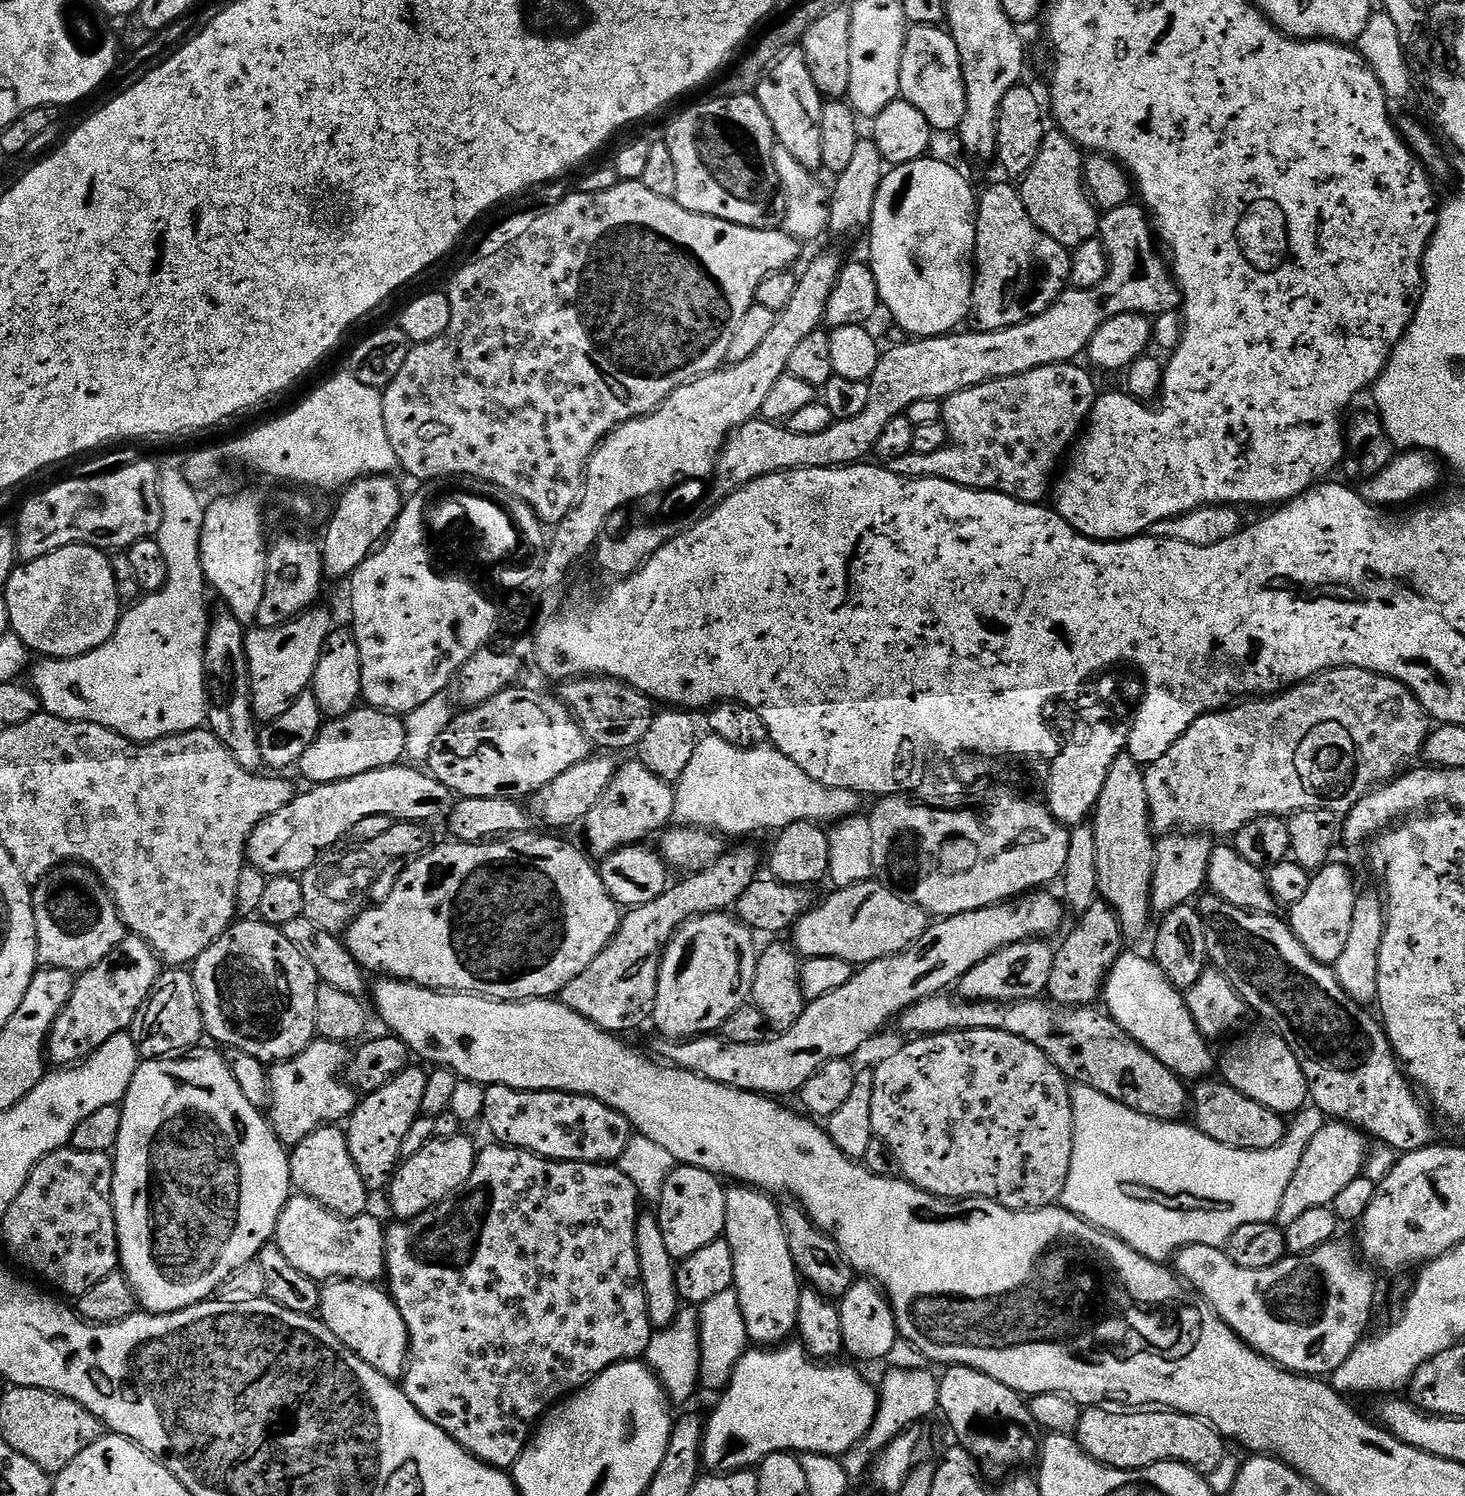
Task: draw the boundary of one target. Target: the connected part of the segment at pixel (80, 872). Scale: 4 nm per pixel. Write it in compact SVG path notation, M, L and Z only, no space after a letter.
M69 862L53 868L48 875L35 881L32 888L32 909L36 923L36 959L46 968L65 968L70 973L79 974L93 968L102 958L123 942L126 929L120 920L116 903L104 887L104 881L84 864Z

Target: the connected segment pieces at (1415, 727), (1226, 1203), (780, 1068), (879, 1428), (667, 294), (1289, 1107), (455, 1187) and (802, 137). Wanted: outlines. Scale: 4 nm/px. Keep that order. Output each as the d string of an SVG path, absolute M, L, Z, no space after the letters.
M1361 668L1327 669L1319 676L1305 680L1302 684L1294 684L1290 688L1285 688L1283 692L1269 695L1267 698L1248 698L1243 702L1236 702L1227 708L1222 708L1219 712L1208 712L1205 716L1199 716L1177 738L1174 746L1170 746L1170 750L1166 750L1166 754L1162 754L1162 758L1158 758L1158 762L1144 768L1151 827L1160 834L1172 834L1177 830L1183 830L1188 834L1208 833L1213 837L1231 838L1246 822L1259 816L1287 818L1302 808L1314 808L1333 814L1347 813L1348 809L1355 806L1367 792L1371 792L1373 788L1393 779L1405 767L1403 764L1415 752L1417 755L1417 752L1423 747L1424 739L1428 736L1429 731L1430 717L1428 713L1418 702L1414 693L1404 684L1399 684L1389 676L1379 676L1376 672L1367 672Z
M1073 1083L1072 1153L1070 1170L1059 1203L1088 1224L1117 1236L1147 1260L1164 1262L1187 1244L1222 1246L1238 1226L1246 1222L1269 1222L1280 1209L1282 1194L1294 1178L1302 1154L1326 1117L1319 1108L1308 1106L1287 1125L1282 1142L1270 1150L1247 1152L1214 1142L1191 1123L1155 1120L1138 1114L1085 1084Z
M1033 890L1015 902L1001 902L993 904L991 908L979 908L973 912L937 919L929 923L922 938L915 940L905 952L857 967L844 986L838 986L838 990L805 1003L802 1018L798 1018L798 1022L794 1022L790 1030L773 1035L773 1040L765 1038L758 1044L729 1044L722 1043L719 1035L705 1034L685 1039L683 1042L665 1043L663 1059L675 1067L684 1068L702 1078L710 1078L714 1082L743 1092L759 1092L769 1098L784 1098L780 1096L786 1095L787 1092L799 1093L806 1078L810 1078L810 1074L817 1072L826 1062L855 1057L855 1052L879 1028L886 1027L888 1020L895 1021L900 1013L910 1006L931 996L941 995L951 984L953 987L960 981L973 966L995 954L998 949L1011 944L1022 944L1029 938L1047 937L1047 932L1054 931L1064 920L1065 909L1057 897L1056 900L1048 890Z
M887 1369L882 1384L878 1386L878 1401L875 1422L872 1428L855 1447L840 1458L849 1479L856 1480L869 1471L871 1462L890 1441L901 1432L913 1427L914 1422L936 1412L939 1409L940 1383L936 1374L927 1369Z
M620 180L610 190L601 192L581 192L573 190L565 200L560 200L557 204L552 204L549 208L544 208L541 212L520 212L517 216L512 216L509 220L504 220L484 241L480 244L480 249L476 252L476 257L469 264L464 264L452 276L452 281L446 285L448 301L450 302L450 326L438 338L430 342L412 344L406 354L406 362L402 362L402 370L398 370L398 375L390 386L382 390L382 419L386 422L386 438L390 438L390 446L394 446L394 454L398 458L400 468L408 471L414 479L419 482L429 480L446 480L453 476L463 476L469 480L481 480L490 482L495 488L500 488L510 495L518 497L522 502L526 502L536 511L536 516L541 524L545 526L555 526L562 518L580 501L580 493L584 490L584 472L588 468L590 458L594 450L600 443L614 431L618 424L625 424L627 420L636 420L640 416L648 416L662 403L674 390L678 390L683 384L705 376L708 372L715 372L727 361L730 342L734 339L734 330L738 330L738 322L742 322L742 317L746 315L746 310L750 310L756 302L756 291L758 282L775 272L787 272L793 267L792 263L800 256L801 241L796 240L786 231L780 228L747 228L738 226L734 222L726 222L722 218L710 218L702 214L694 214L686 210L674 198L662 198L662 194L654 194L651 190L646 190L643 180Z
M1271 1031L1256 1032L1249 1040L1236 1044L1228 1053L1222 1056L1222 1068L1224 1064L1223 1083L1228 1084L1234 1090L1246 1094L1246 1098L1254 1098L1262 1106L1281 1114L1296 1114L1309 1103L1308 1083L1304 1077L1302 1066L1298 1066L1298 1058L1288 1049L1283 1040L1277 1038Z
M467 1134L441 1140L434 1138L418 1154L407 1157L397 1167L396 1175L390 1181L392 1192L392 1212L397 1221L412 1220L418 1214L430 1210L436 1204L442 1204L449 1196L460 1191L460 1188L470 1178L476 1165L478 1144L475 1144Z
M761 79L754 95L762 110L766 110L770 126L774 126L776 143L786 147L804 170L819 169L822 165L822 114L825 101L816 94L807 96L800 84L779 84L776 80L768 79Z

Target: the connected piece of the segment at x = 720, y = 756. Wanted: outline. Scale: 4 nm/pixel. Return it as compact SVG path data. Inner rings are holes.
M708 734L697 743L694 758L686 766L686 770L675 781L676 801L672 811L672 820L686 828L701 828L719 834L721 837L748 836L751 832L764 832L767 828L779 830L794 822L813 821L821 826L832 826L849 816L861 811L862 797L859 792L822 786L822 782L814 782L786 754L771 746L739 748L730 746L722 738Z

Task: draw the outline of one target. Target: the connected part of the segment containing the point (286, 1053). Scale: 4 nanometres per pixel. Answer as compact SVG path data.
M259 918L237 919L194 961L190 971L196 983L205 1033L224 1044L225 1049L246 1050L246 1054L254 1054L254 1058L271 1066L281 1060L292 1060L317 1039L314 1013L320 979L314 966L302 958L298 946L293 946L277 925L266 924Z

